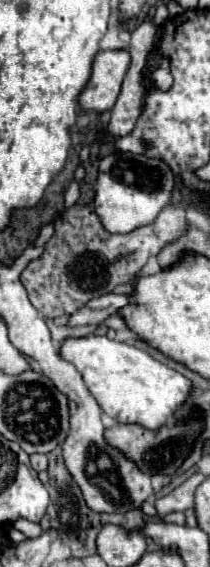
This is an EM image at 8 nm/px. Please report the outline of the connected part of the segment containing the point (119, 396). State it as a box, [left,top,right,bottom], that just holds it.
[59,335,191,429]

